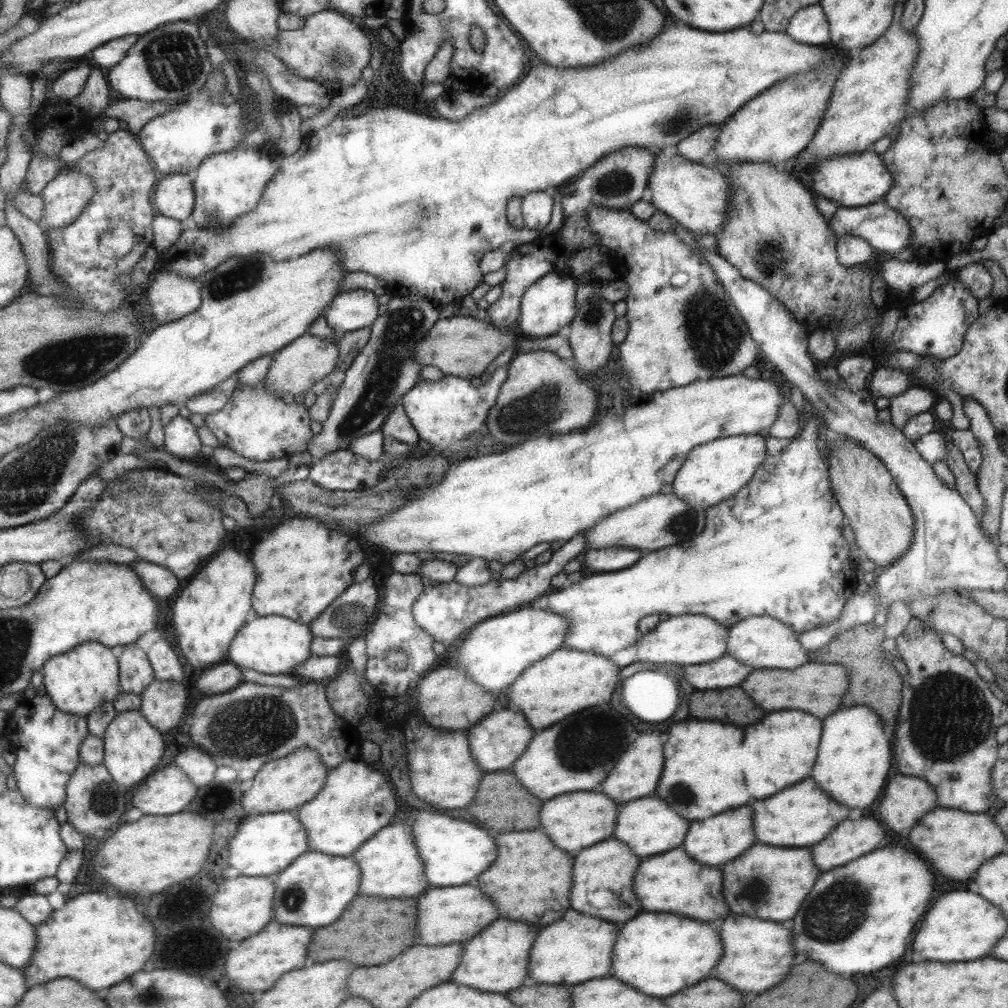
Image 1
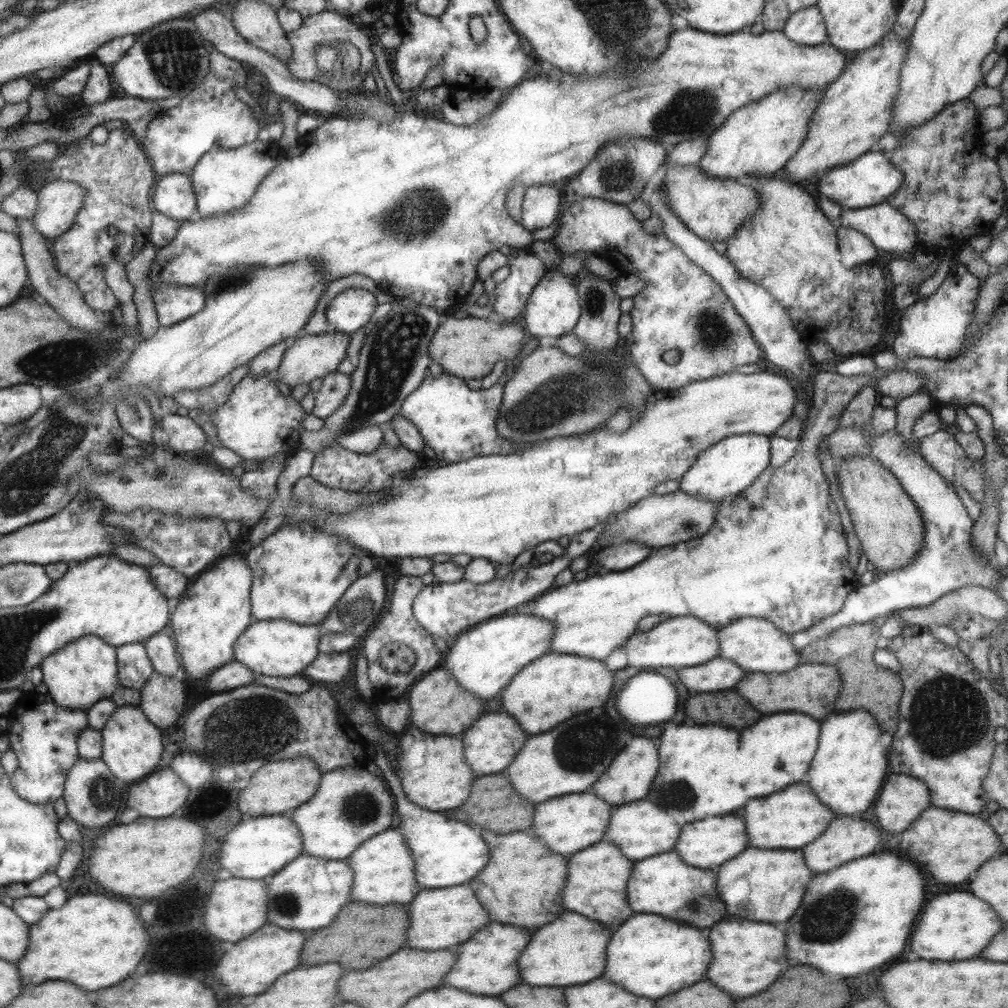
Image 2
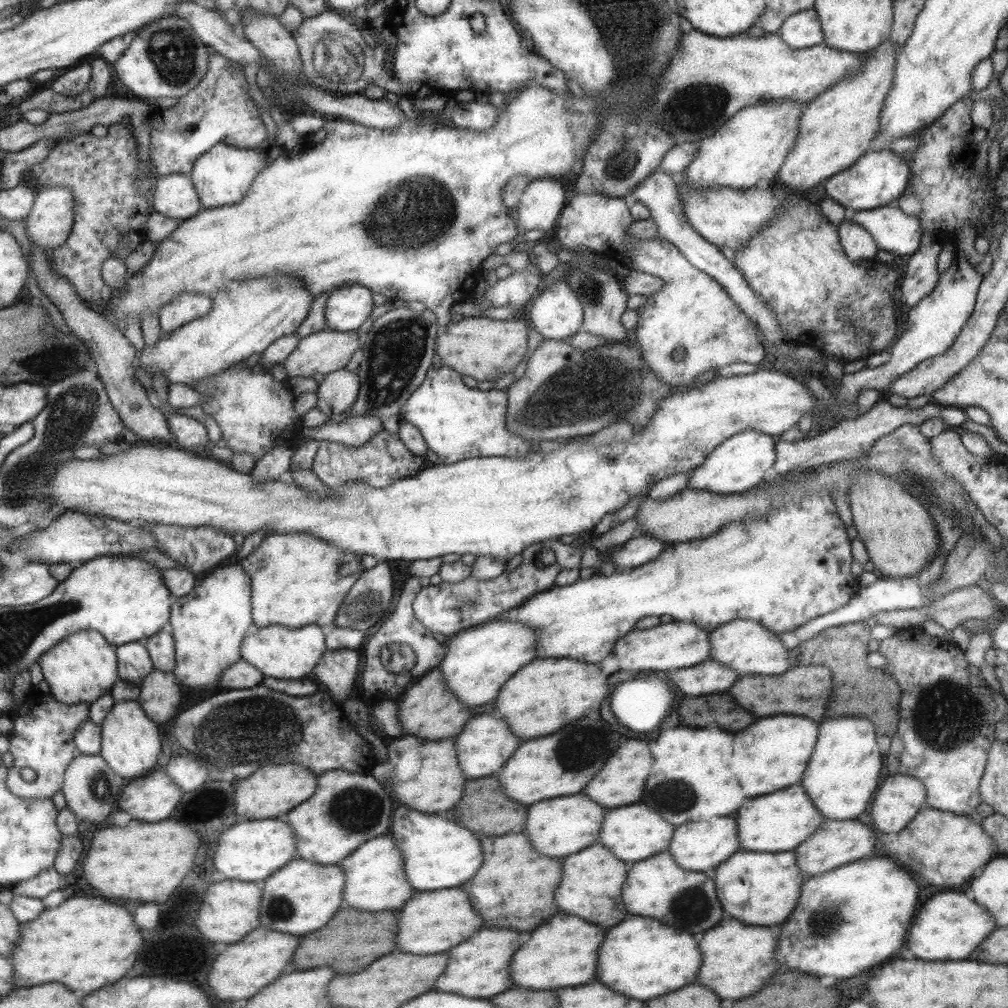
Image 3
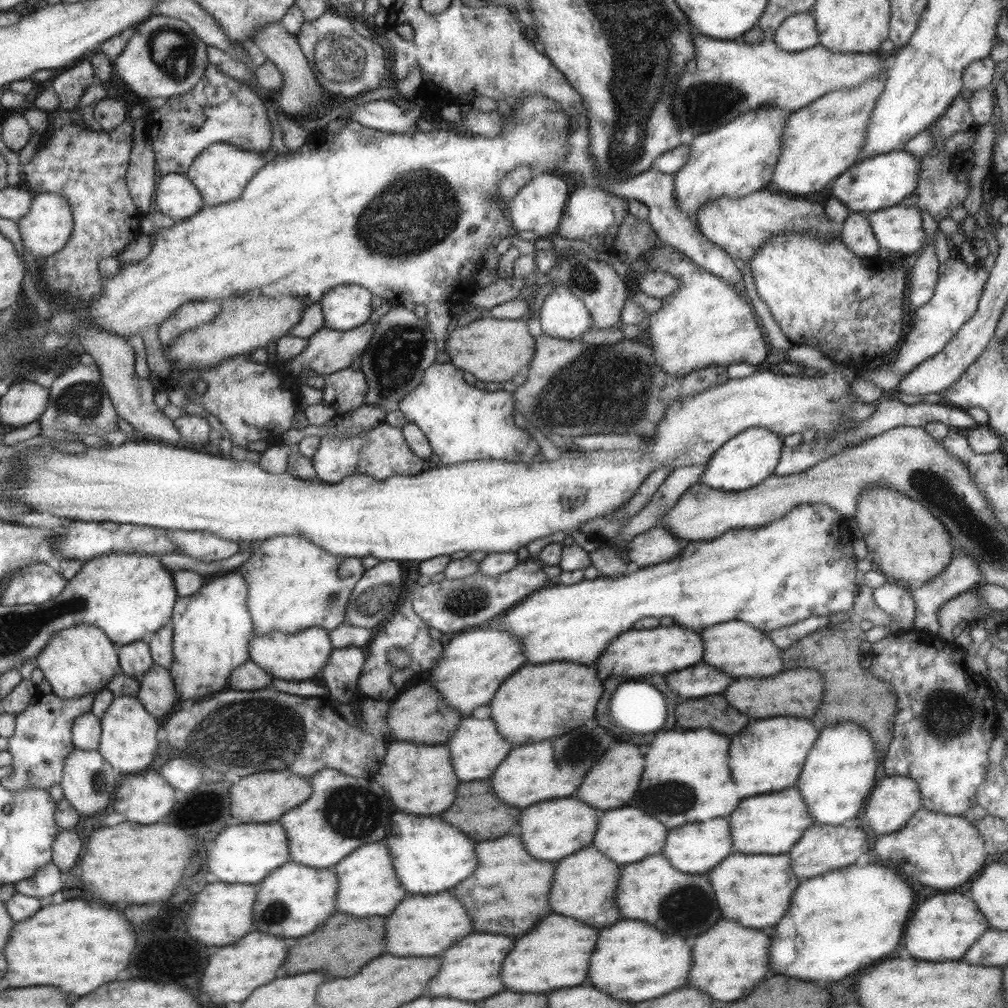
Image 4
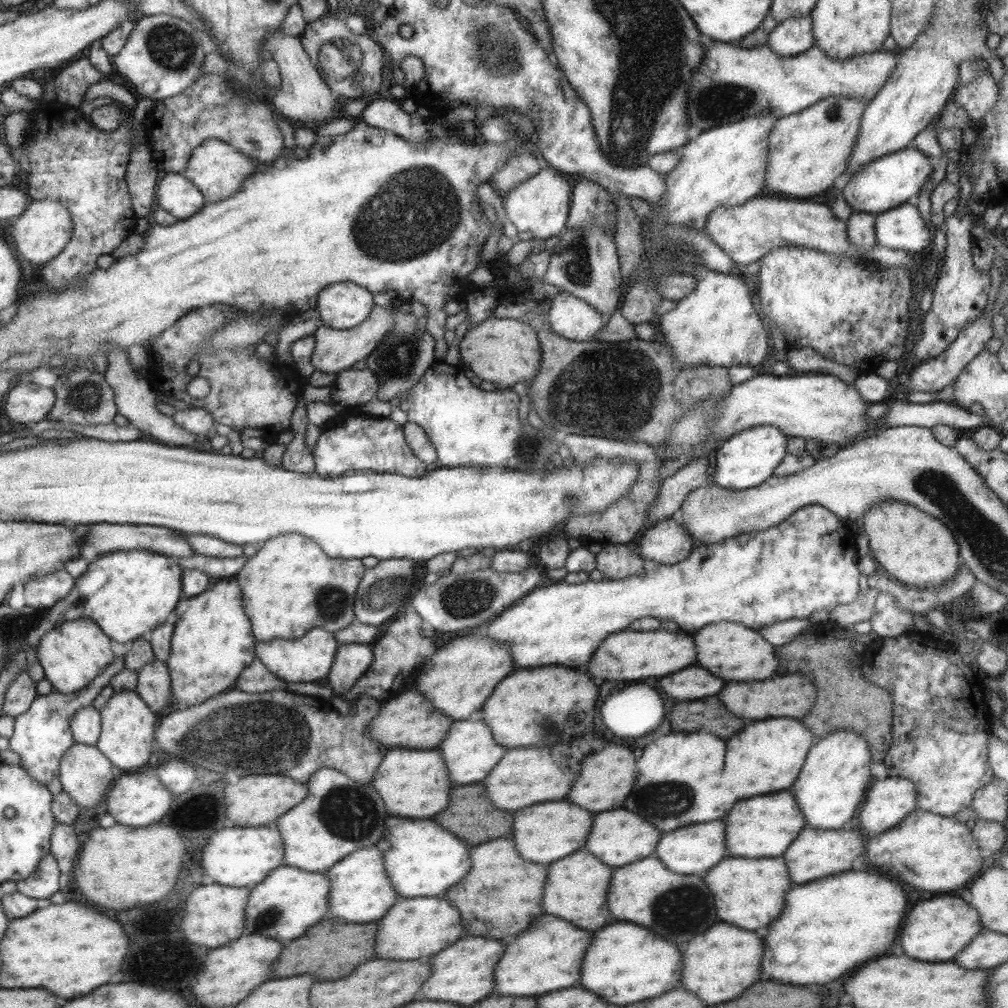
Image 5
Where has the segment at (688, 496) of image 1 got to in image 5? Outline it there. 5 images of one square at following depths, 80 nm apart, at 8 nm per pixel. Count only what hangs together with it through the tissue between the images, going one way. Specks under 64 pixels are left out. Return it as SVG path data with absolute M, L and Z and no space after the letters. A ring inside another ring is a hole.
M752 426L740 430L715 448L715 467L712 484L729 490L759 486L773 475L773 469L786 453L788 436L774 426Z

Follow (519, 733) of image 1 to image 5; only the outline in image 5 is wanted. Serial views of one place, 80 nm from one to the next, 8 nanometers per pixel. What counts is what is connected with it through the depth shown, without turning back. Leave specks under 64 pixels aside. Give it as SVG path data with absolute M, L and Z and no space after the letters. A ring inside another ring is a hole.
M465 719L460 721L452 721L445 738L436 747L442 754L444 765L449 777L449 780L454 785L466 785L471 783L482 782L484 778L491 772L493 766L503 756L505 747L498 745L492 737L488 726L480 719L476 722Z

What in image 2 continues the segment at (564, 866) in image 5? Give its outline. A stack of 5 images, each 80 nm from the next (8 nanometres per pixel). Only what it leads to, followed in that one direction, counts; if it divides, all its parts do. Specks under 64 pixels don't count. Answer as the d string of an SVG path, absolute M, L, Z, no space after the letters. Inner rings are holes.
M597 842L595 846L583 848L581 852L569 858L567 884L563 890L563 906L571 912L583 914L584 917L617 928L623 920L627 920L633 914L625 892L633 865L630 858L625 858L623 853L609 842Z

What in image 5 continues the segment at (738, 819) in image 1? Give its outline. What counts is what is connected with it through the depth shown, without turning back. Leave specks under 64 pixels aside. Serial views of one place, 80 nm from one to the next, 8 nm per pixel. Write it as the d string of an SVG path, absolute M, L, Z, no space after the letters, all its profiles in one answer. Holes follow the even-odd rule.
M713 820L713 822L683 826L683 828L665 832L659 839L653 853L653 856L663 862L667 870L677 874L693 874L693 876L699 874L703 878L703 874L707 874L712 866L727 856L727 852L725 852L725 826L721 820Z

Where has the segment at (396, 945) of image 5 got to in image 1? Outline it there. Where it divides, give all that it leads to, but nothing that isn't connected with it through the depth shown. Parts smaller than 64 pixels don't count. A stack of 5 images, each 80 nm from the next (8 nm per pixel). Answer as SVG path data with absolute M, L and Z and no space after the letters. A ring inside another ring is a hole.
M475 884L469 886L447 886L447 888L427 888L416 897L417 903L417 944L429 946L465 943L479 930L491 924L499 914L495 904Z

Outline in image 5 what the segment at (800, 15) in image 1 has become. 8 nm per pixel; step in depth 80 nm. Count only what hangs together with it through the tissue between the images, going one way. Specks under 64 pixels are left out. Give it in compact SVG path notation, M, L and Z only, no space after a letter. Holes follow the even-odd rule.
M807 15L786 18L768 34L766 44L780 57L805 52L814 45L811 17Z

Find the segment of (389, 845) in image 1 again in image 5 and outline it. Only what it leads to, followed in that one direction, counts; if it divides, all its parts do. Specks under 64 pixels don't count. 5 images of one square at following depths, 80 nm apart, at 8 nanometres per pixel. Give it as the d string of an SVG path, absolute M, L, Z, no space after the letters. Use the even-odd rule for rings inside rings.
M375 846L360 848L346 854L325 874L330 882L328 916L348 923L379 922L395 904L398 894L384 869L383 859Z

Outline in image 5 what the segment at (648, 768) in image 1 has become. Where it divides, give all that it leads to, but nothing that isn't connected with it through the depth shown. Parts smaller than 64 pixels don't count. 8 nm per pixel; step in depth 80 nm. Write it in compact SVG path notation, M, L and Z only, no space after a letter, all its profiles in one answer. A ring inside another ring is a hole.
M609 744L601 748L595 754L589 754L583 758L581 770L577 774L577 780L573 782L567 800L573 802L581 808L585 808L590 813L603 812L611 808L623 806L627 794L631 792L631 786L635 782L635 758L631 748L619 746L619 744Z

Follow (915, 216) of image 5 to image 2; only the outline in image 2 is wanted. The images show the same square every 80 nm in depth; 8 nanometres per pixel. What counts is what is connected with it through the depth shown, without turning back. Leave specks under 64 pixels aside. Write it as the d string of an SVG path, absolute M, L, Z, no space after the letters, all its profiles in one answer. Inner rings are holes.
M885 201L858 209L847 210L842 207L837 223L839 223L839 225L835 225L837 228L841 226L864 234L875 248L885 250L894 256L910 256L919 246L916 237L917 231L915 231L913 223Z

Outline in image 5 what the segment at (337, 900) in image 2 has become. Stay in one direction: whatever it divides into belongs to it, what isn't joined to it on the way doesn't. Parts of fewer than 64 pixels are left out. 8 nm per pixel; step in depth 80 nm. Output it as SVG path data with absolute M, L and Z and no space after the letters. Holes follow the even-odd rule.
M276 866L265 878L250 889L244 910L245 932L260 934L286 943L304 935L310 926L328 916L328 876L294 866Z

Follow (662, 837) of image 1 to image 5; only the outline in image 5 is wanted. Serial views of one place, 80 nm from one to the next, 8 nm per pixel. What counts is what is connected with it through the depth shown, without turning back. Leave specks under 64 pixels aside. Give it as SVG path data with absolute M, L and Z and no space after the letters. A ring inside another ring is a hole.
M619 808L619 810L607 810L601 814L595 814L591 834L587 836L587 842L583 848L587 848L587 852L591 852L611 868L617 868L653 856L660 838L661 832L655 830L655 826L651 826L651 822L645 822L639 813Z

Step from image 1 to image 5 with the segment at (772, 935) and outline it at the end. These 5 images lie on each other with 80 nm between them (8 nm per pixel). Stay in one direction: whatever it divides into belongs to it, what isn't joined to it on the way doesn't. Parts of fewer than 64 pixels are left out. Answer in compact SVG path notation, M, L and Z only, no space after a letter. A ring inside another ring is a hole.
M719 922L705 934L697 934L683 952L681 986L697 994L703 1004L719 1004L737 998L759 978L759 962L763 954L763 940L755 932L739 930L731 924Z

